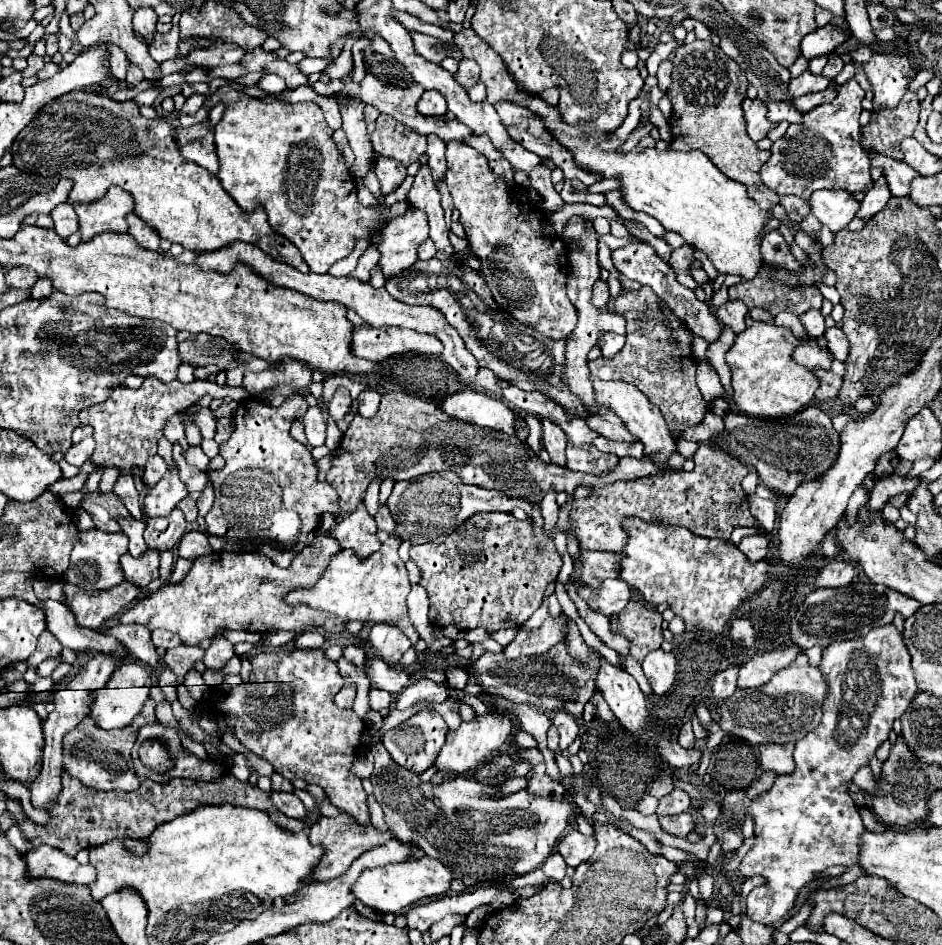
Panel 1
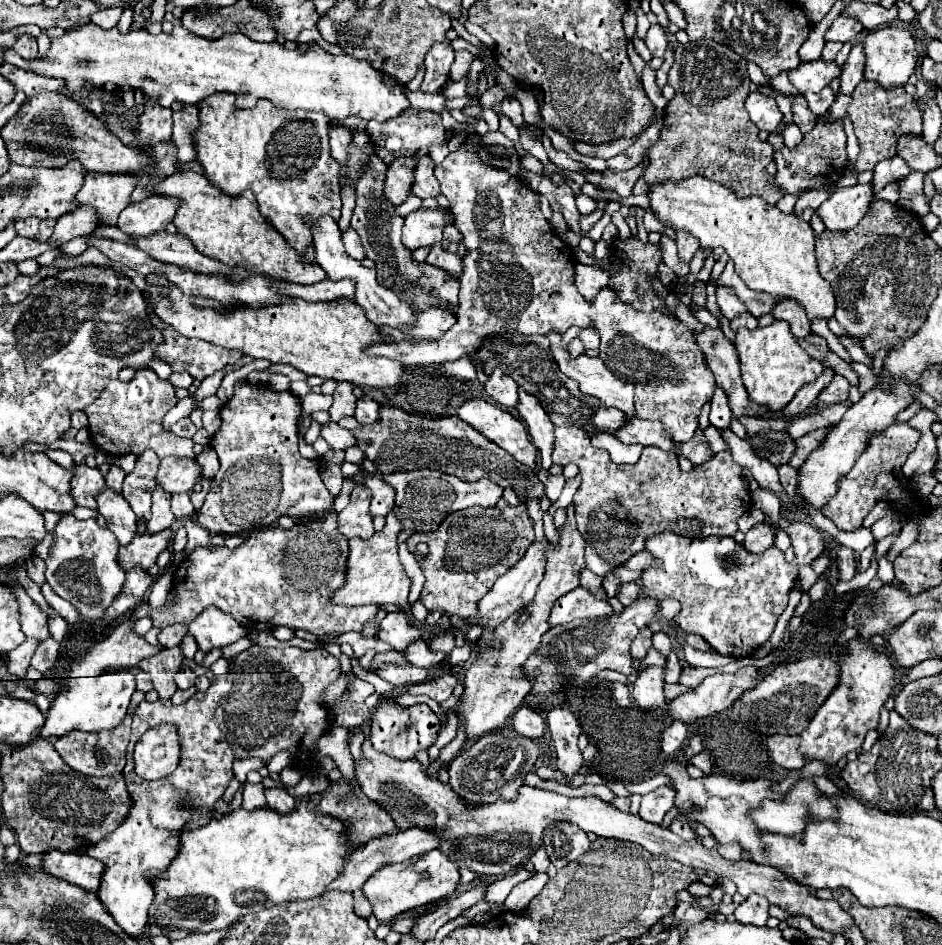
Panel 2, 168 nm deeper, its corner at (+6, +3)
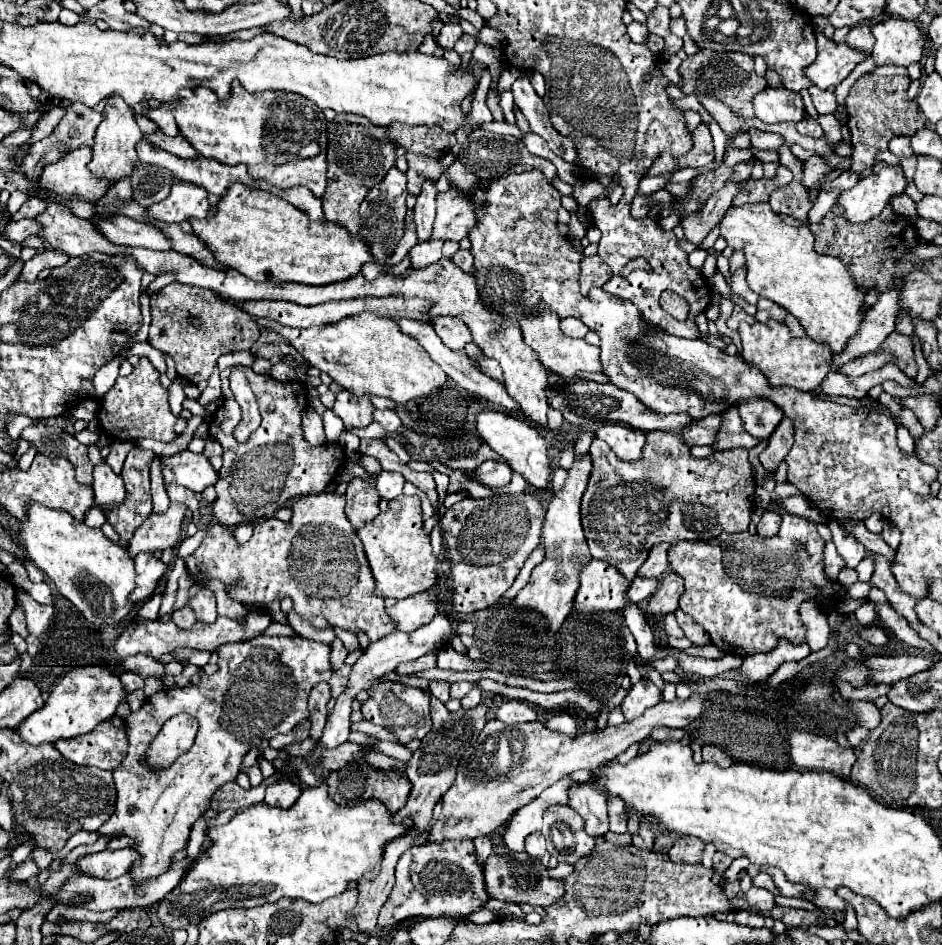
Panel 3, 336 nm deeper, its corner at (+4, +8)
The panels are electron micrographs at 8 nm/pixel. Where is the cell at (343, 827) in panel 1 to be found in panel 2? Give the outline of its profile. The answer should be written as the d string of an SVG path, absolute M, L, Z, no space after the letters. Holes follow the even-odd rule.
M340 778L336 782L330 782L330 786L322 792L320 804L316 808L322 814L330 814L330 816L342 820L346 824L350 840L354 844L366 844L372 838L378 838L380 834L386 834L386 832L390 832L390 828L394 828L394 820L390 818L390 814L380 804L374 804L374 800L364 796L360 786L352 784L352 780L348 780L348 778Z

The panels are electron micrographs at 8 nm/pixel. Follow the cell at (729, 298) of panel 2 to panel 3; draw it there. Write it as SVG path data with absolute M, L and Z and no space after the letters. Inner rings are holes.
M740 267L740 269L738 269L734 275L732 275L730 289L732 289L732 293L736 293L738 297L742 297L744 301L748 301L748 303L756 305L758 295L750 291L750 287L748 287L748 283L746 283L746 269L744 269L744 267Z

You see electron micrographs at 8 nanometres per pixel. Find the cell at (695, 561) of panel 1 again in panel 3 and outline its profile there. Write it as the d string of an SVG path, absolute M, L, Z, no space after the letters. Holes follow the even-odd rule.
M786 513L782 515L778 534L770 539L762 539L750 533L724 533L704 543L674 543L668 551L668 569L678 573L686 583L686 591L680 597L680 609L690 615L694 623L704 627L704 631L712 637L712 645L728 655L748 657L754 653L770 651L780 637L792 643L804 643L804 629L798 615L800 603L806 599L814 599L818 603L832 603L838 599L842 587L826 579L822 551L824 539L818 535L816 523ZM796 541L804 543L806 551L796 551Z

